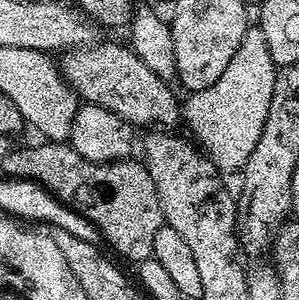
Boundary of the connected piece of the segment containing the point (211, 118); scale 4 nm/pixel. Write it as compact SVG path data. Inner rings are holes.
M251 26L235 50L235 58L223 70L223 74L207 90L190 92L181 104L184 127L189 127L201 142L205 154L226 173L244 169L251 150L263 134L263 122L267 122L267 110L271 110L271 94L275 90L278 65L267 50L267 38L263 38L260 26Z

